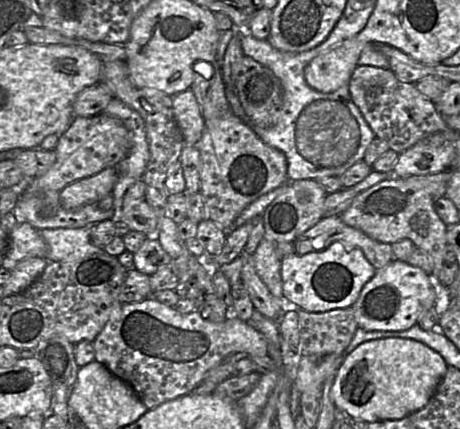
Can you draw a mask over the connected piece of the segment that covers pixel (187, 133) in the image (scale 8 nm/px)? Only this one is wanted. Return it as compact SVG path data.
M184 90L172 97L173 115L185 144L195 145L205 127L200 107L191 90Z

